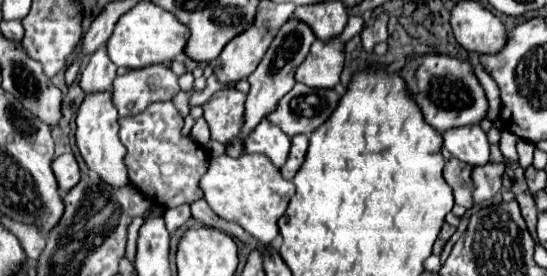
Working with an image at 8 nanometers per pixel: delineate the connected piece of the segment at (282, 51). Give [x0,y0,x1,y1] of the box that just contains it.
[228,16,316,156]

